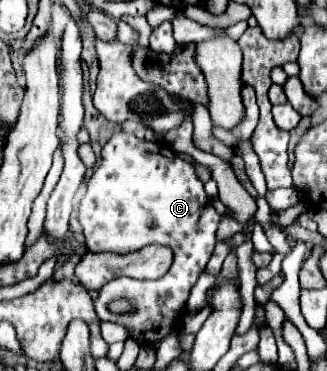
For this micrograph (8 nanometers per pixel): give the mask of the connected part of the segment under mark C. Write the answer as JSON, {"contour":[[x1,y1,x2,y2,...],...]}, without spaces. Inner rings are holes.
{"contour":[[115,133,101,153,101,163,97,171,89,179,89,187,85,197,79,203,79,221,83,225,83,237,89,251,111,251,117,255,127,255,133,251,139,251,151,243,165,245,173,251,173,265,171,269,155,281,141,281,131,277,117,277,111,283,107,283,99,297,95,299,95,311,101,321,115,321,129,329,129,337,139,341,141,345,159,345,171,331,177,329,177,323,181,319,181,309,187,303,191,287,197,283,199,273,207,267,207,261,215,249,215,231,219,225,219,213,211,207,211,199,207,197,203,189,203,181,197,179,195,167,187,161,183,161,179,155,175,155,165,143,151,143,141,141,135,135,129,133],[117,299,127,299,135,313,131,317,117,317,109,311,109,303]]}

